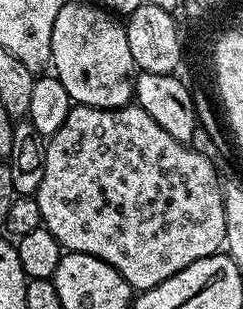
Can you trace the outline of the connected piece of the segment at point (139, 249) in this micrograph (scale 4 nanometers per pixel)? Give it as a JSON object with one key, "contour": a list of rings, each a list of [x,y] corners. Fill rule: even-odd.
{"contour":[[[74,105],[71,106],[62,128],[55,135],[49,136],[46,145],[44,178],[40,181],[40,189],[36,196],[42,226],[50,230],[52,237],[56,237],[56,241],[67,252],[75,251],[91,255],[112,265],[112,269],[116,269],[116,273],[120,273],[120,277],[128,281],[131,289],[141,293],[160,285],[160,281],[168,281],[168,277],[180,273],[180,269],[188,269],[192,261],[208,259],[211,255],[219,254],[223,250],[226,242],[225,209],[222,180],[217,170],[219,168],[208,157],[202,156],[193,147],[176,141],[176,137],[164,133],[164,129],[160,129],[160,125],[156,125],[156,121],[152,121],[152,117],[148,117],[148,113],[144,113],[144,109],[140,106],[127,105],[108,109]]]}

